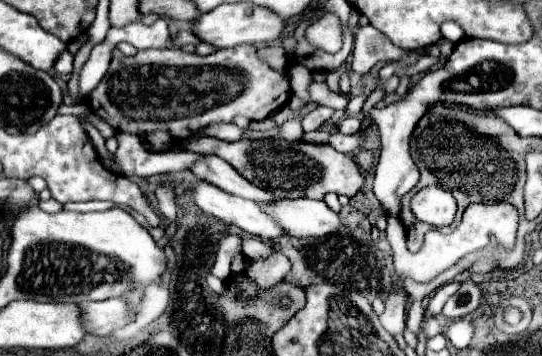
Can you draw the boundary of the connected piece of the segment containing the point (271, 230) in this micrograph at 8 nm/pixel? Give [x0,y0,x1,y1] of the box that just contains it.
[190,182,286,238]

